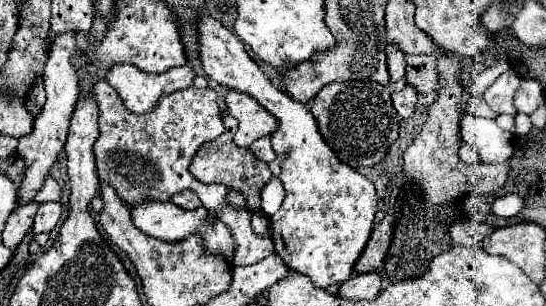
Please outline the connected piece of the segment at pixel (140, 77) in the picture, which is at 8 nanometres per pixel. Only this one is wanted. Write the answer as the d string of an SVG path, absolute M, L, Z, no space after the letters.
M119 64L107 72L107 82L117 90L131 112L143 114L155 108L161 96L193 86L195 76L191 66L177 66L163 74L147 74L131 64Z

